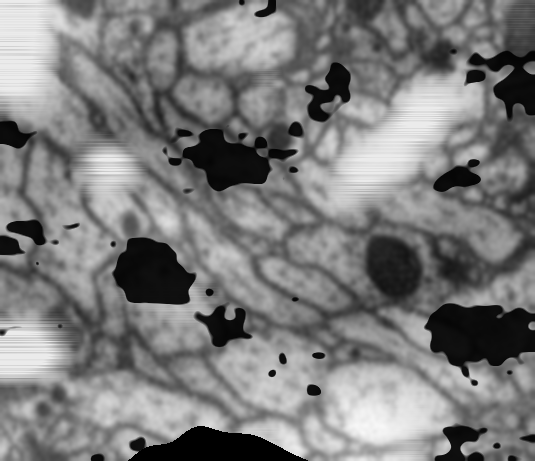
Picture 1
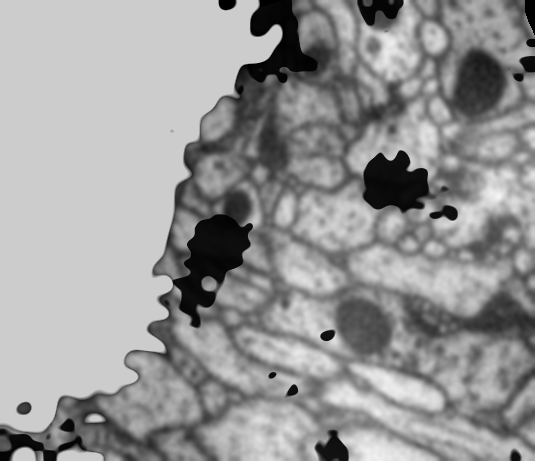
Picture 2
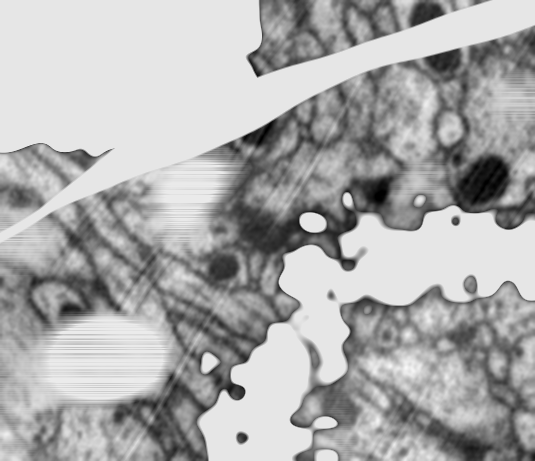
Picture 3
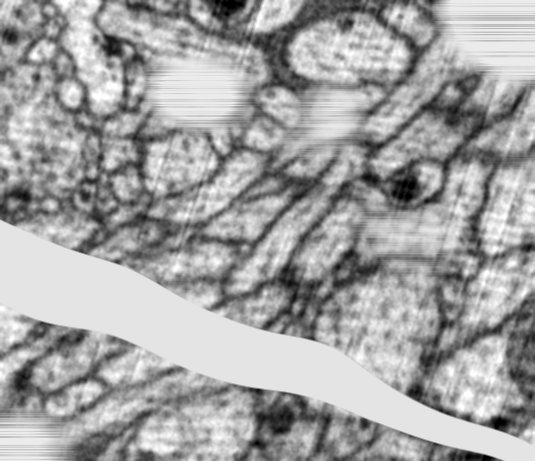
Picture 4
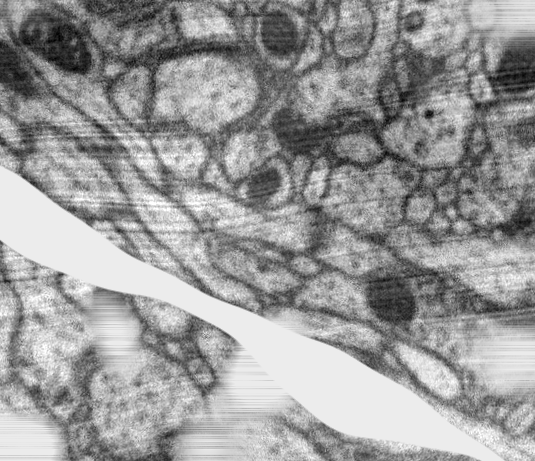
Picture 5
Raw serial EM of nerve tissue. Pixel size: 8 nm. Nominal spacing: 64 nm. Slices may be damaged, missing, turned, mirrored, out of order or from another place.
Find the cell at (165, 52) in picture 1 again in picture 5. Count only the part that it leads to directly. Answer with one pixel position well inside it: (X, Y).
(131, 95)

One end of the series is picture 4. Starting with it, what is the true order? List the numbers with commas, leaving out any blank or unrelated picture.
4, 3, 5, 2, 1

